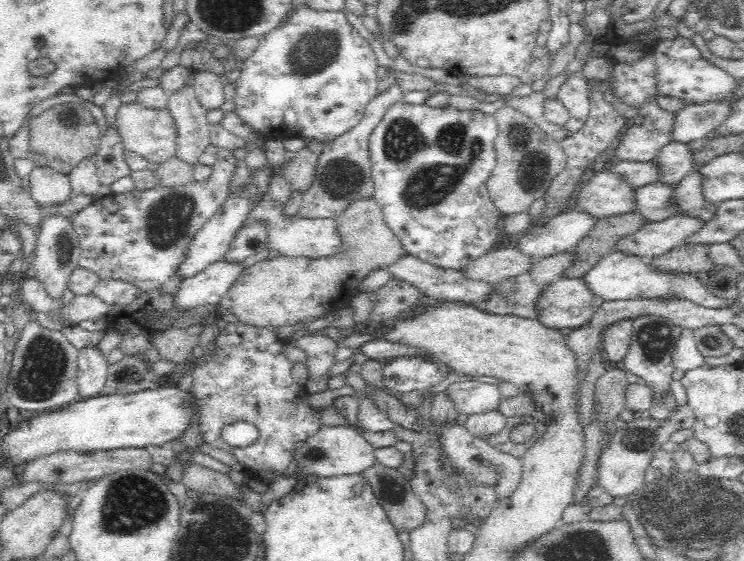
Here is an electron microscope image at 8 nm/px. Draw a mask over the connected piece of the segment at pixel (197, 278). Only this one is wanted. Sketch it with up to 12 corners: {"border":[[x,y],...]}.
{"border":[[228,255],[185,278],[181,306],[219,302],[245,270]]}

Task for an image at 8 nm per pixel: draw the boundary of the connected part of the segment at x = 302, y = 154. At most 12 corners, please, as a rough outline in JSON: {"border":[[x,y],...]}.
{"border":[[298,150],[282,177],[304,195],[314,184],[319,155]]}

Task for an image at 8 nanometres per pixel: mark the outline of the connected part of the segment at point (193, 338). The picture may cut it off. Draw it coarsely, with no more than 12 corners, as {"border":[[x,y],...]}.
{"border":[[203,326],[164,332],[156,338],[160,359],[184,362]]}

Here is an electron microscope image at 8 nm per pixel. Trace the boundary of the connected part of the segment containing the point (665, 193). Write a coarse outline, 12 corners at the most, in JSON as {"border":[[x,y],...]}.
{"border":[[657,182],[631,192],[644,222],[675,215],[671,186]]}

